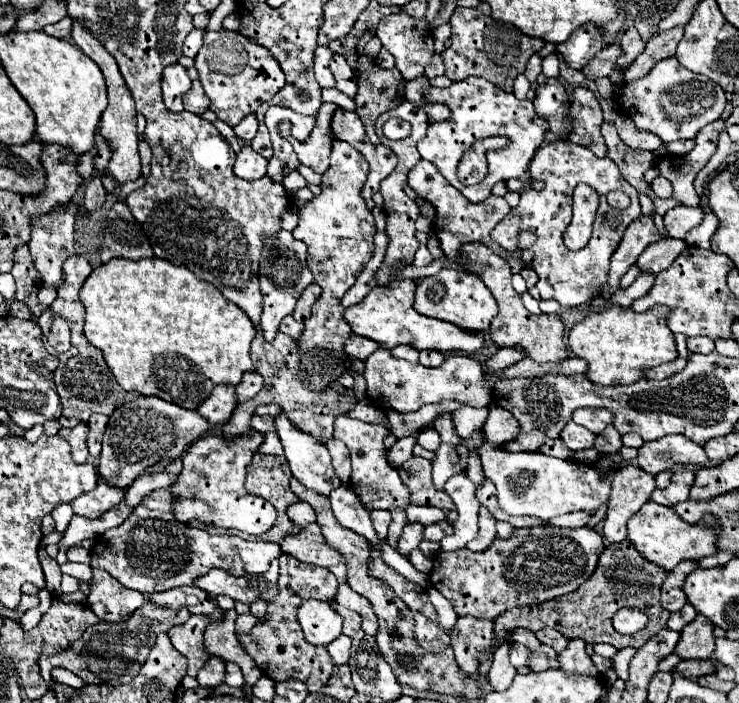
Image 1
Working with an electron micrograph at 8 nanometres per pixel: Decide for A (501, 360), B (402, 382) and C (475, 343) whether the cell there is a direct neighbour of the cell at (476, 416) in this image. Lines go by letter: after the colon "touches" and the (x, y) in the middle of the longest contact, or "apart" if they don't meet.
A: apart
B: touches (476, 405)
C: apart

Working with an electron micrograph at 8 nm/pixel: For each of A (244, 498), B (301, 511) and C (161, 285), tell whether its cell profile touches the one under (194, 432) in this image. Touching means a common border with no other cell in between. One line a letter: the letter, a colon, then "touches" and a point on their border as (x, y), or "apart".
A: touches (190, 444)
B: apart
C: touches (168, 401)

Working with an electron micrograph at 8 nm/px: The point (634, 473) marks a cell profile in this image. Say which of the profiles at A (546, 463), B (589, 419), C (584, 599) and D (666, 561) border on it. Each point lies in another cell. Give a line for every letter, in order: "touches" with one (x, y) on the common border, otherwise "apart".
A: touches (611, 486)
B: apart
C: touches (616, 542)
D: touches (632, 516)

